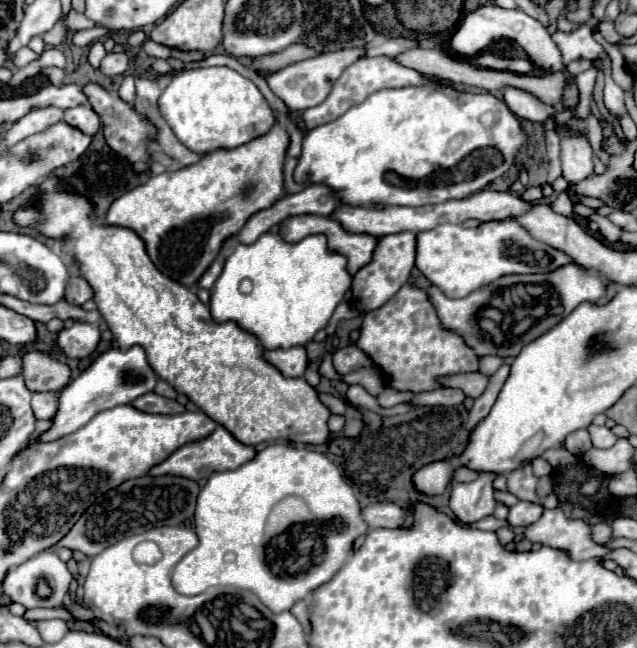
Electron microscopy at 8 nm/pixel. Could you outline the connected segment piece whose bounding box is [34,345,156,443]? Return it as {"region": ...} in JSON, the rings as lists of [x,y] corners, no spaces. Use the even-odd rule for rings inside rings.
{"region":[[[134,345],[126,351],[122,349],[110,349],[102,353],[86,371],[82,371],[74,381],[70,381],[62,393],[60,393],[60,409],[56,417],[52,419],[52,427],[44,433],[40,433],[34,441],[36,443],[50,443],[56,439],[62,439],[64,435],[70,435],[84,427],[94,415],[100,411],[118,407],[118,405],[128,405],[136,397],[152,391],[156,385],[156,373],[146,361],[144,351]]]}

